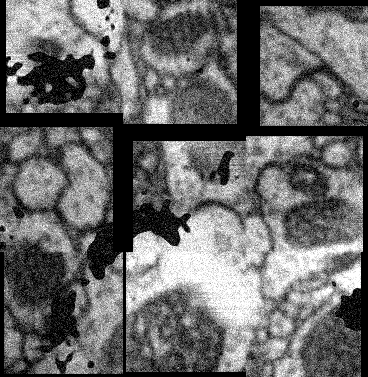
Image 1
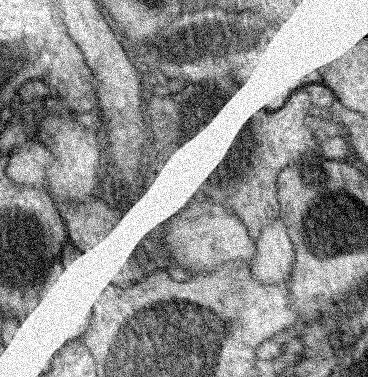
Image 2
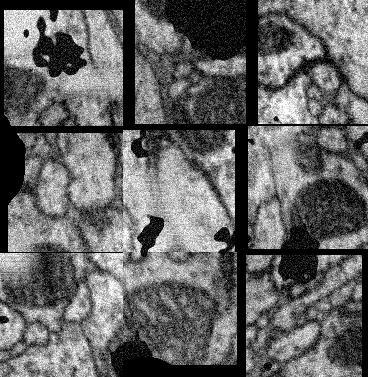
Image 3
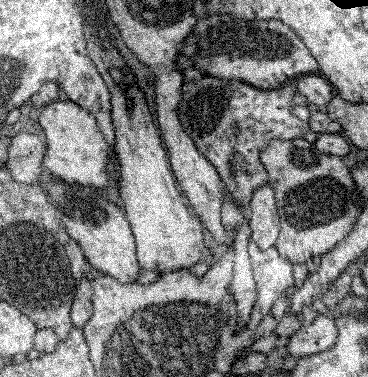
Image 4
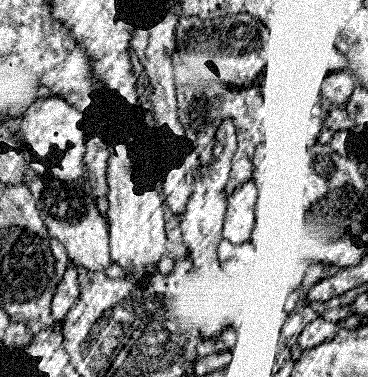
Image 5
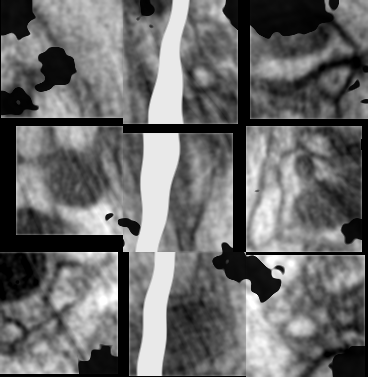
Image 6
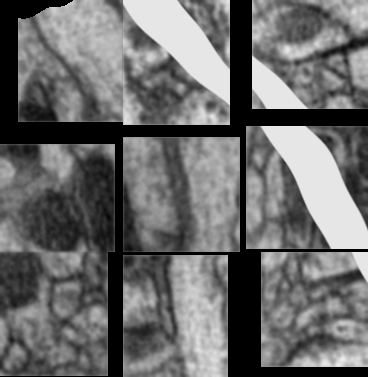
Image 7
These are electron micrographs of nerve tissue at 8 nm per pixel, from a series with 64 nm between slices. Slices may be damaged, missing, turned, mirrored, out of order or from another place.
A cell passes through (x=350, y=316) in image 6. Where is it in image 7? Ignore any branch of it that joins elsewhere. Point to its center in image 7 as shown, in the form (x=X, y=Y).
(x=307, y=316)

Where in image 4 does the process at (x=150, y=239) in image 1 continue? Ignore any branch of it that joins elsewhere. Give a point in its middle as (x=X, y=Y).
(x=101, y=231)

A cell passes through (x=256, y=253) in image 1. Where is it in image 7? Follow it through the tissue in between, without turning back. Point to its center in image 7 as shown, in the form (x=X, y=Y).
(x=252, y=215)

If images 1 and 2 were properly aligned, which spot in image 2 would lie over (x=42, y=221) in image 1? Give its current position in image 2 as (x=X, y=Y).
(x=35, y=199)

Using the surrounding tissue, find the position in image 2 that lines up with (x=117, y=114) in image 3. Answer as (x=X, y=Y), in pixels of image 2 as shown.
(x=105, y=98)

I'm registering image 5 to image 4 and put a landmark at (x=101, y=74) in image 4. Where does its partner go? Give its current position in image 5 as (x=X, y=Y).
(x=96, y=72)

